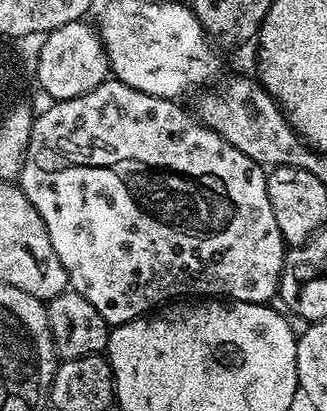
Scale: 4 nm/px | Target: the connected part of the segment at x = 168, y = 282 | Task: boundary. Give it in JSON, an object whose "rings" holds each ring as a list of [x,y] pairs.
{"rings":[[[107,79],[84,95],[67,101],[54,101],[51,109],[39,112],[34,118],[32,139],[28,139],[28,151],[22,161],[20,187],[24,195],[28,195],[28,203],[32,203],[32,207],[40,213],[40,219],[44,219],[44,227],[48,227],[48,239],[52,239],[52,247],[56,255],[60,255],[60,263],[64,263],[64,271],[70,280],[69,288],[84,295],[84,299],[100,311],[111,327],[149,314],[163,303],[186,299],[191,295],[201,295],[206,299],[251,301],[257,305],[273,302],[278,297],[282,264],[288,249],[280,235],[280,227],[276,227],[272,203],[268,203],[267,170],[248,159],[248,155],[236,151],[232,143],[202,124],[197,116],[190,114],[189,117],[178,104],[177,100],[169,97],[148,95],[117,79]]]}

